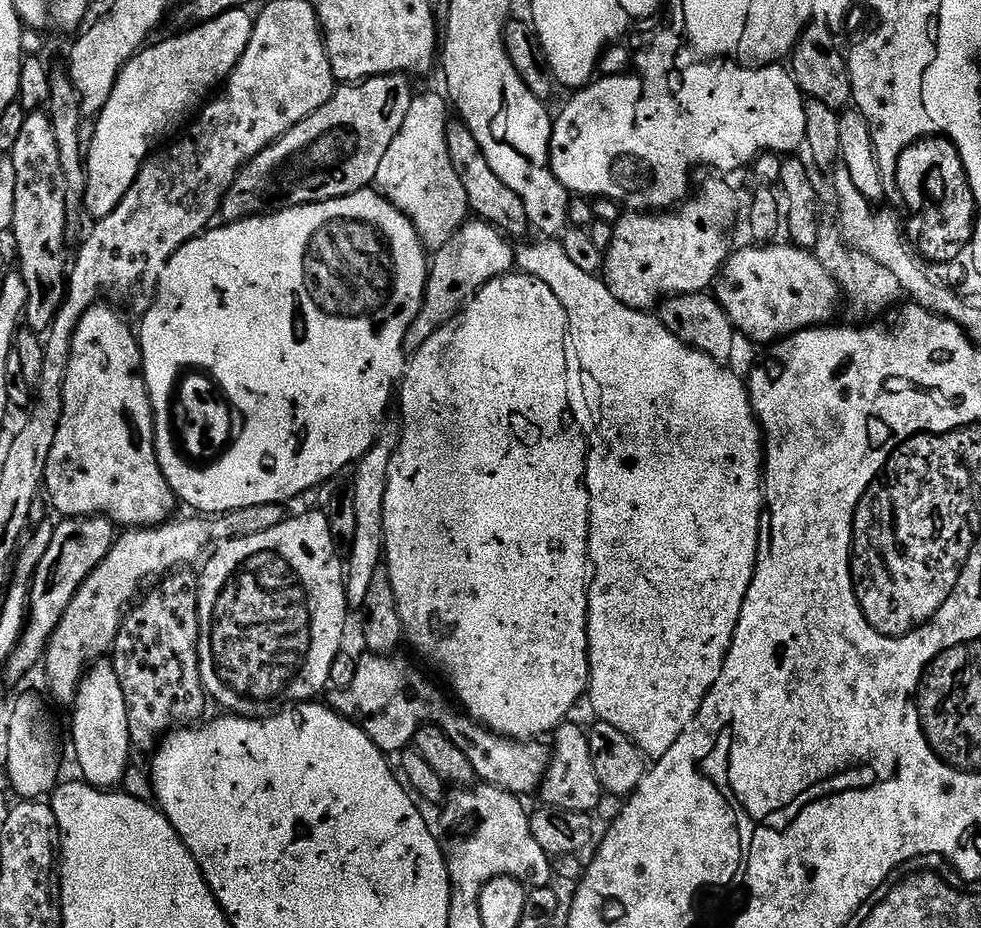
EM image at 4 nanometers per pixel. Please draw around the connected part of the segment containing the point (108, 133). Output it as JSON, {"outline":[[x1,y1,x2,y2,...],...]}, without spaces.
{"outline":[[244,8,230,9,213,20,197,23,192,26,196,28,182,33,181,36,172,36,169,40,158,41,157,44,149,43,124,65,123,70,118,74,116,85,106,106,101,110,99,116,95,117,96,133,91,133,92,145,86,153,88,189,84,195,83,211,87,215,89,212,93,221,106,218,114,211,118,202,122,202,126,190,130,190,130,186,136,180,145,160,153,155,154,149,157,147,155,144,159,140,167,141,169,139,167,136,171,132,178,131,177,133,179,133,189,123,193,113,232,75,242,54,246,54,246,50,250,46,254,23,253,13,250,14,250,12]]}

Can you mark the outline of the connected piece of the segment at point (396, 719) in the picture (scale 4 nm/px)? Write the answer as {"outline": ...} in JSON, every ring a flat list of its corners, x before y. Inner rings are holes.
{"outline":[[365,654,356,661,354,682,348,688,333,691,331,707,347,720,353,720,385,754,400,754,415,741,416,731,426,724,440,728,470,758,470,766,476,772,476,780,493,784,515,796,528,798,535,793,544,781,546,770,552,761,553,749,539,739,511,740,490,731,448,700,400,654]]}

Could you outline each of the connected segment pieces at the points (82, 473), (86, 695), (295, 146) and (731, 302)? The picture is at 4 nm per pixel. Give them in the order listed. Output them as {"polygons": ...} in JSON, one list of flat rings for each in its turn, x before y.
{"polygons":[[[105,302,97,303,91,310,80,319,80,325,76,328,76,333,72,339,72,349,70,350,70,362,66,370,64,379,64,409,62,418,58,426,58,434,54,438,54,446,50,450,50,458,46,462,44,471,43,487,46,489,46,496,52,499,52,504,64,518,83,518,86,516,103,516,112,521,113,525,121,526,128,530,138,528,155,528,157,524,163,524,173,519,175,508,178,508,176,494,166,482,166,478,160,469,160,463,156,457,156,422,152,415,152,400,148,397,148,387,144,381,142,371,142,361,140,359,140,341,137,333,130,325,124,321,124,316,120,312,115,312,110,305]],[[101,658,95,661,84,673,71,712,72,748,76,751,76,764,84,775,81,777,122,775,128,768,128,755,133,755,134,749,126,718,126,698,122,695,122,682,118,682,118,674,111,659]],[[395,72,389,76,372,76,355,86,337,87,326,106,298,122,298,126,291,128,282,139,262,149,241,168,230,190,226,190,219,215,225,216,223,219,228,222,245,220,248,216,259,216,281,208,297,208,303,204,342,198,369,187,375,181,386,150,390,150,390,142,394,142,394,134,398,134,402,122,406,122,414,95,408,80,411,79,407,75]],[[771,242,763,246,737,248,720,269,714,285,716,301,724,307,732,320,733,328,744,332,752,340,775,342,805,328,815,328,829,323,842,299,842,291,836,280,823,269,815,254,807,248,800,248,791,242]]]}

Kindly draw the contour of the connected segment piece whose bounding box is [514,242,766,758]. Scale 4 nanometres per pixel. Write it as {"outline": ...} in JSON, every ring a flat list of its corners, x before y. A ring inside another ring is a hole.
{"outline":[[540,242,544,244,524,244,521,248,517,247,514,252,514,264,523,275,533,276,542,282,546,282,546,286,550,286,550,290,554,292,558,298,558,302,562,302,562,306,568,315,568,339,570,341,570,352,576,360,580,363,580,368,584,373,581,374,580,388,584,391,584,397,581,398,580,404,584,408,576,408,574,415,576,423,580,425,587,441,588,441,588,469,586,470,586,486,588,487,588,497,590,498,590,518,588,519,588,555,590,557,591,567,594,569,594,575,591,577,588,585,588,690,587,695,592,696,592,708,597,712,599,719,605,724,614,726,618,730,622,730,622,734,632,737,632,741,640,747,640,751,648,758,659,758,666,754,666,750,670,750,670,746,674,746,674,742,678,742,681,734,690,726,690,722,698,714,698,710,702,706,702,702,706,698,706,694,710,694,710,690,714,686,714,682,718,682,718,678,722,674,722,666,728,657,728,651,732,645,734,638,734,630,738,626,738,618,742,614,742,602,746,602,746,590,750,590,750,582,754,578,754,570,756,569,756,555,758,554,758,542,760,541,760,521,763,520,766,511,764,502,764,474,766,471,766,445,764,442,764,434,760,431,760,421,756,419,752,411,752,398,748,394,747,383,743,379,739,380,734,373,728,369,721,361,710,358,706,354,697,352,696,349,684,344,674,334,670,334,670,330,666,330,666,326,660,321,659,315,649,315,647,311,628,308,622,302,618,302,614,298,614,294,610,294,607,284,599,275,587,272,574,266,574,262,570,262,570,257,566,254,563,243,560,242]]}

